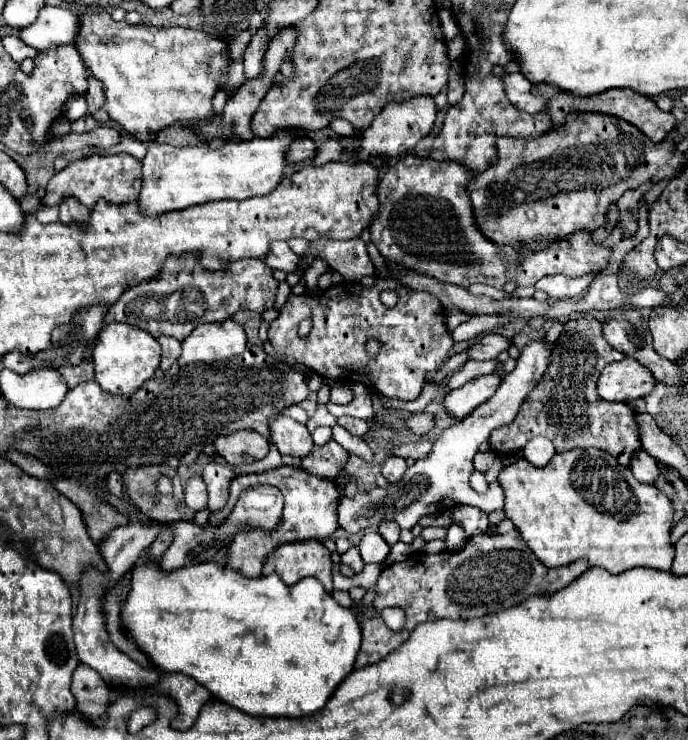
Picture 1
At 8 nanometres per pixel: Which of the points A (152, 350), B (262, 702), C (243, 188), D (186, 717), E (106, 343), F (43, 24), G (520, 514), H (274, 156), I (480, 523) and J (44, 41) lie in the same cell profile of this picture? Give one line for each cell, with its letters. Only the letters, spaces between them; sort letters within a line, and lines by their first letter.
A E
B
C H
D
F J
G
I

